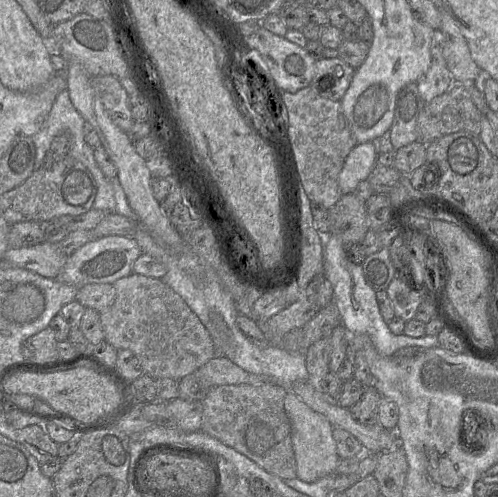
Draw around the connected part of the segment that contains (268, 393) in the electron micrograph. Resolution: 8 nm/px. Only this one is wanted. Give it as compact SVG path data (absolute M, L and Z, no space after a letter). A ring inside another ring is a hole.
M277 383L220 385L202 400L201 431L248 457L282 480L297 478L291 424L284 410L288 389Z

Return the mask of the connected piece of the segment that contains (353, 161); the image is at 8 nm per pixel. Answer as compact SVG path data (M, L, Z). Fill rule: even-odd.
M376 141L356 144L347 155L338 176L338 184L342 194L351 194L358 184L368 179L376 165Z

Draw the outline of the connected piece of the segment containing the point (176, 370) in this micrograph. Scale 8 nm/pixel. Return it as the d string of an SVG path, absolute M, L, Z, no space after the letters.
M131 273L113 283L116 291L114 302L100 311L100 322L104 340L117 349L128 349L138 358L143 373L153 378L172 378L180 380L195 373L206 362L217 355L216 346L199 317L184 299L162 279Z

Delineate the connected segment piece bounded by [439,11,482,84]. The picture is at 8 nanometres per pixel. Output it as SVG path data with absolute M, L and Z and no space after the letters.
M440 11L439 29L445 35L443 58L455 84L474 84L482 70L472 59L468 43L447 11Z

